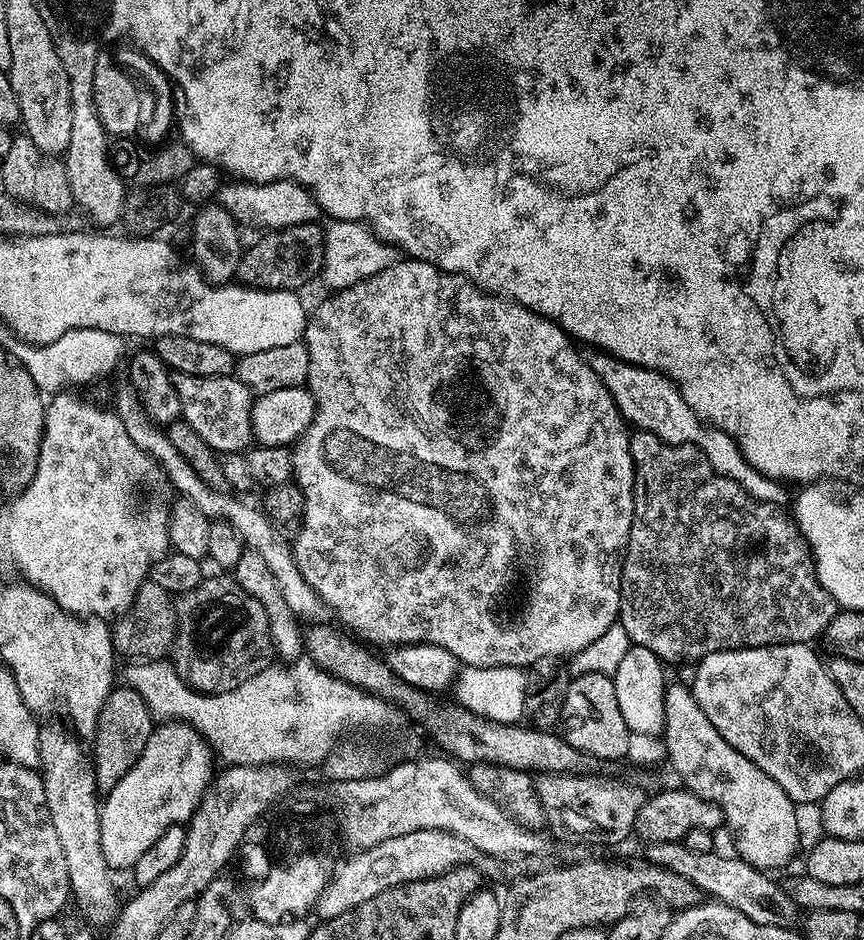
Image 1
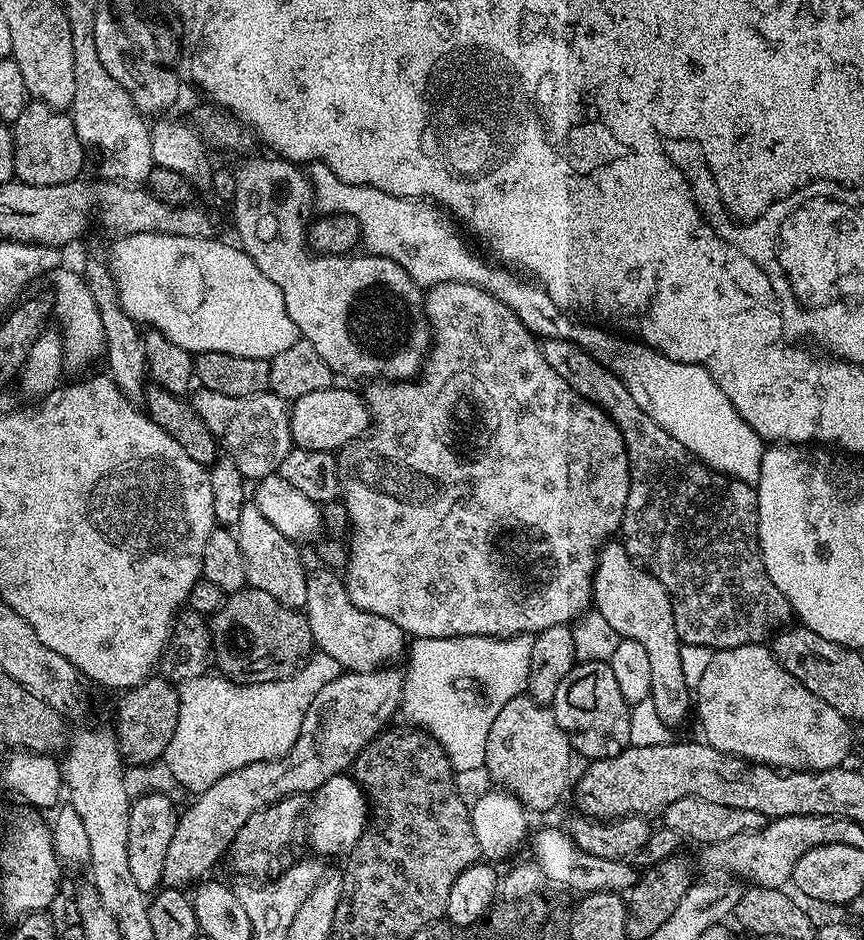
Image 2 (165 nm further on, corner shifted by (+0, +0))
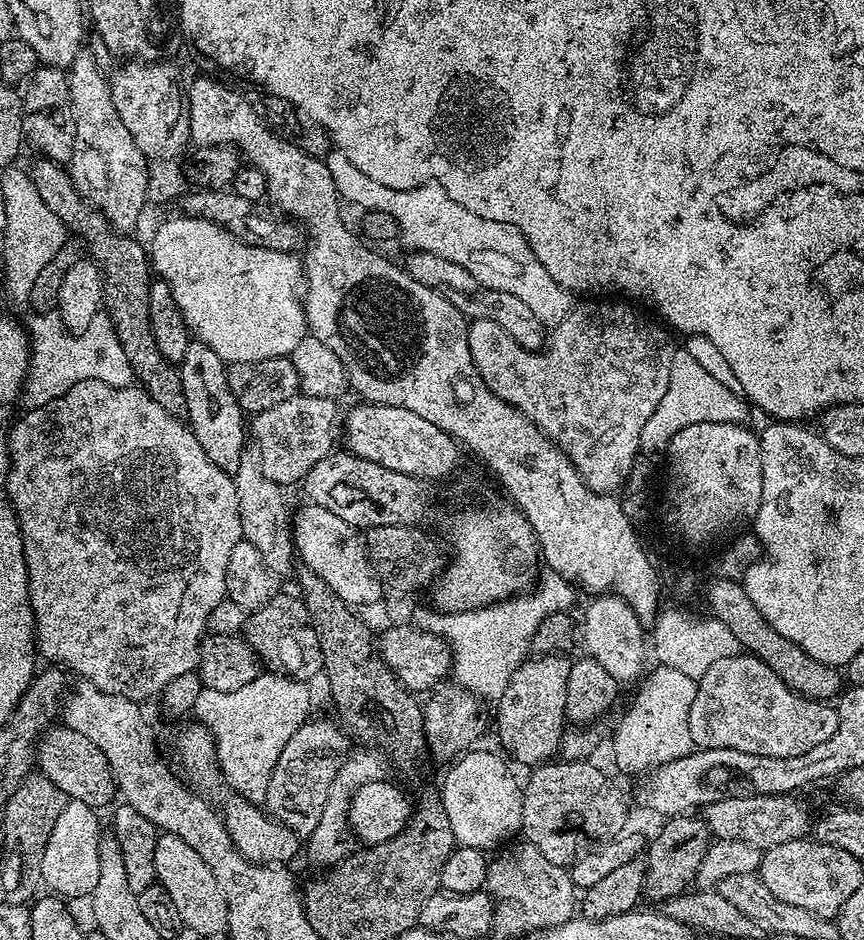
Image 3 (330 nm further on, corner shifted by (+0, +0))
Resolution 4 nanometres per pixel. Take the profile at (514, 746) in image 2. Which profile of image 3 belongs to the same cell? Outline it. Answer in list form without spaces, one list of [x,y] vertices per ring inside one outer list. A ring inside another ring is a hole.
[[[561,654],[533,655],[514,670],[514,678],[510,678],[495,705],[496,716],[494,712],[494,728],[500,731],[503,751],[513,761],[539,766],[549,763],[559,753],[566,731],[566,685],[570,683],[571,669],[572,660]]]

